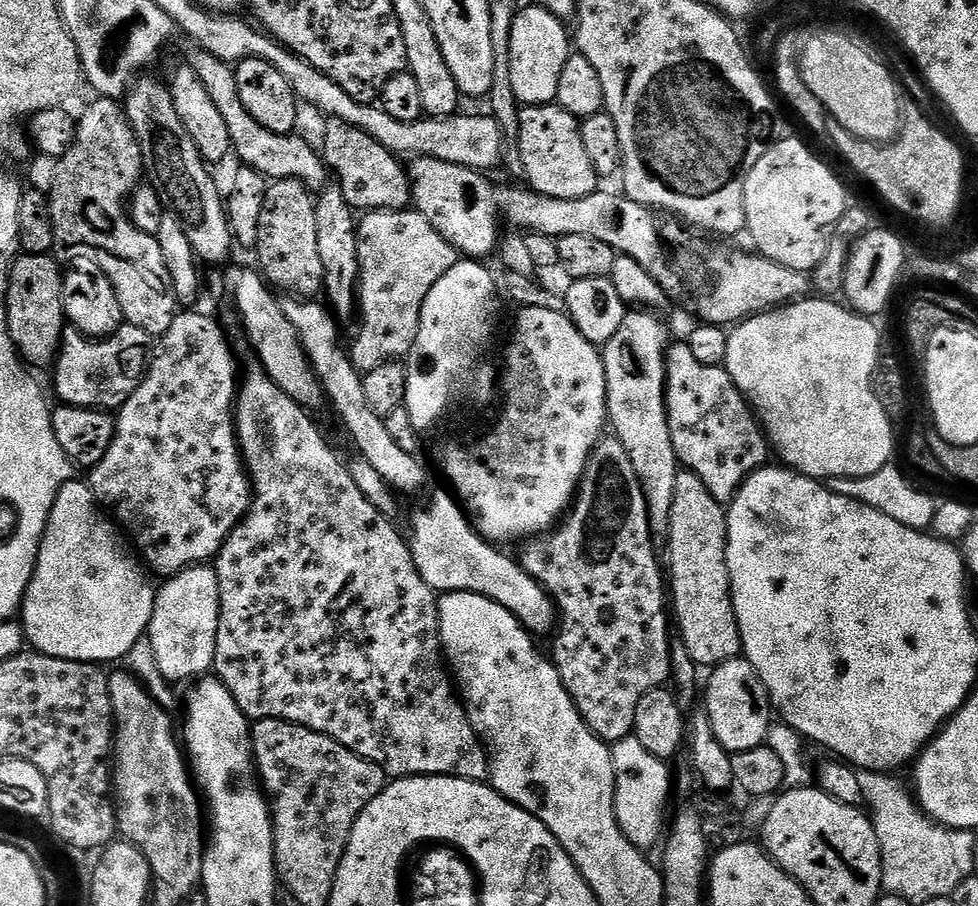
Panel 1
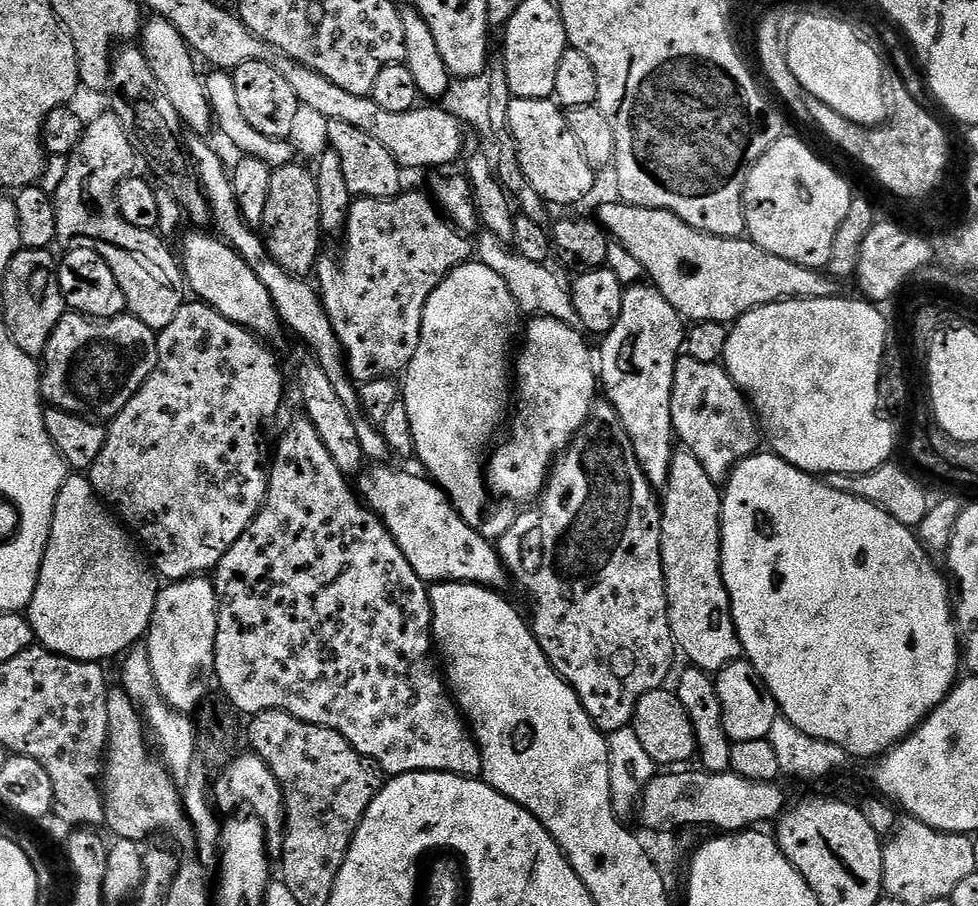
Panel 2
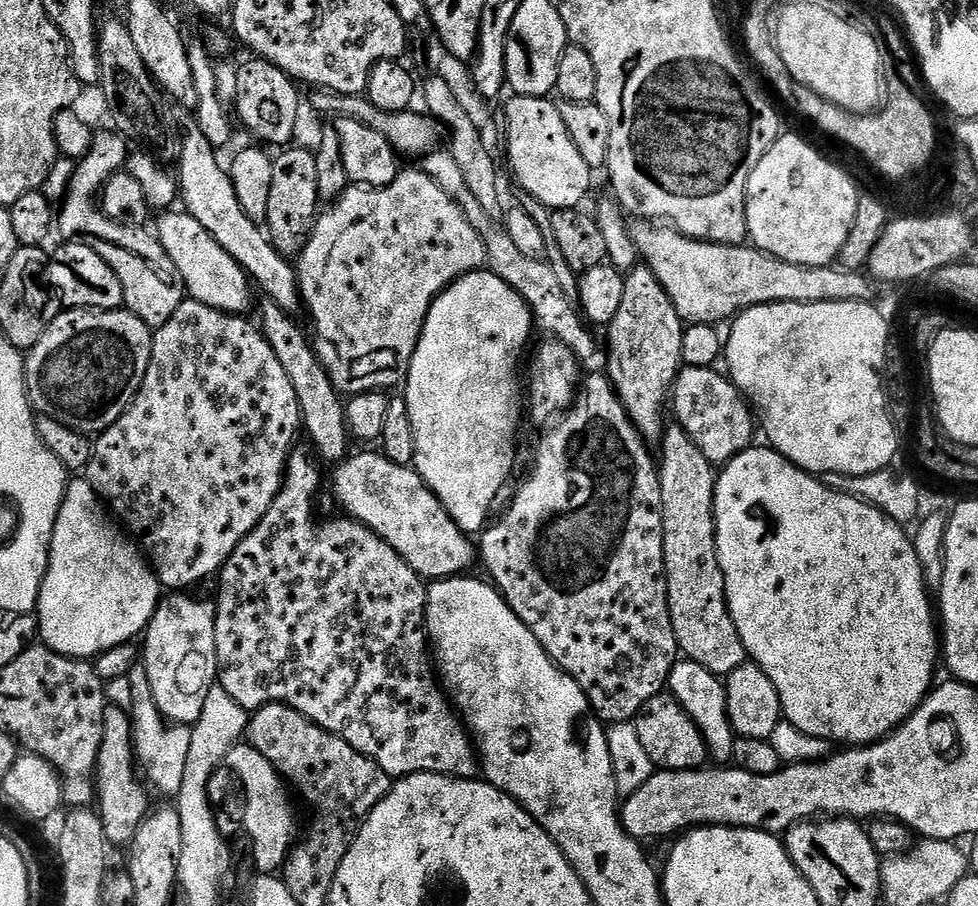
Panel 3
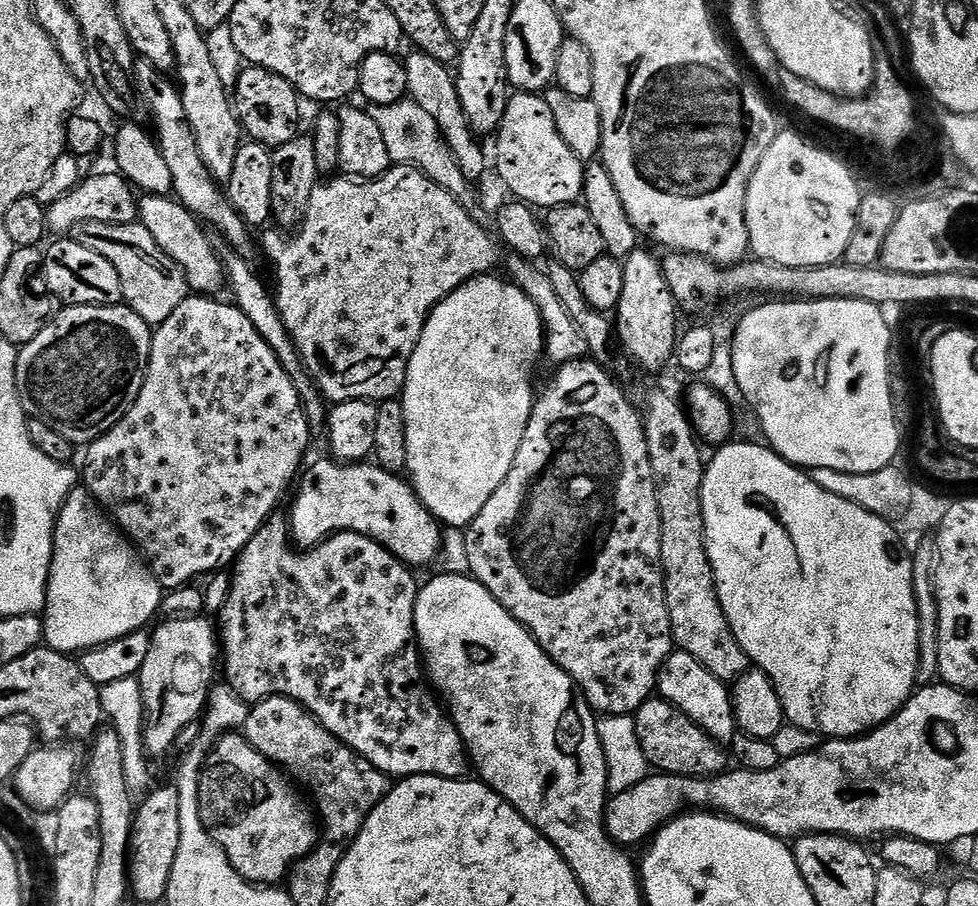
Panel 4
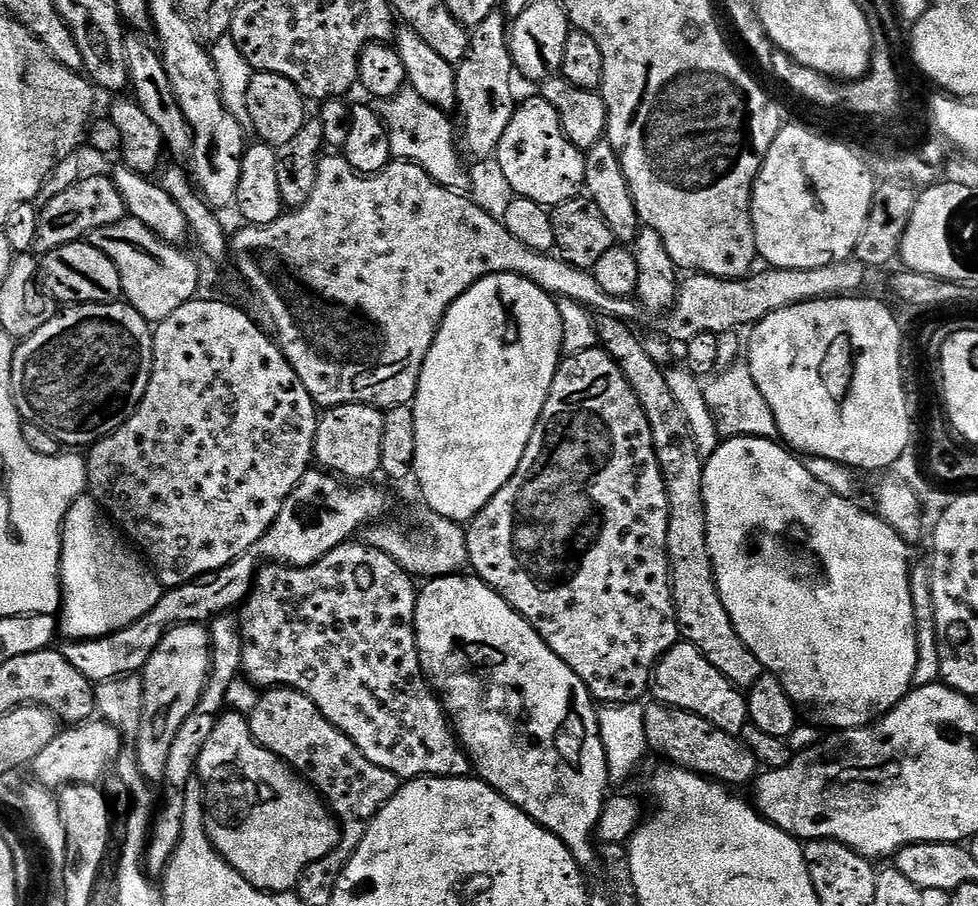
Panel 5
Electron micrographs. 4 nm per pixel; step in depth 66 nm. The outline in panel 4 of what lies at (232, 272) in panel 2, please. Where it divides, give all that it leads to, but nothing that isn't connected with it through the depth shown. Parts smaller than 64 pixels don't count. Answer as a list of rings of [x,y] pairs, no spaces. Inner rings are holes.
[[[144,194],[140,196],[139,223],[158,242],[158,246],[176,265],[184,271],[184,277],[188,280],[188,287],[196,294],[216,294],[220,287],[226,284],[226,269],[223,260],[220,259],[217,249],[212,248],[212,240],[204,233],[205,225],[201,223],[187,206],[171,195],[152,196]]]

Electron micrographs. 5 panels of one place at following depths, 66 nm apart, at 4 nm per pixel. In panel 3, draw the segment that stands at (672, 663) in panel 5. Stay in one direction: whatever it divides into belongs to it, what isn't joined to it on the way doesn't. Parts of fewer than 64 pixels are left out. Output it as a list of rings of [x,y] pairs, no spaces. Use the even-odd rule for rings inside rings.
[[[680,658],[672,667],[672,673],[668,675],[666,688],[698,726],[698,730],[704,736],[704,741],[708,744],[709,757],[717,765],[727,765],[732,759],[734,742],[738,737],[730,722],[728,689],[725,681],[715,676],[710,670],[706,670],[706,666],[687,658]]]

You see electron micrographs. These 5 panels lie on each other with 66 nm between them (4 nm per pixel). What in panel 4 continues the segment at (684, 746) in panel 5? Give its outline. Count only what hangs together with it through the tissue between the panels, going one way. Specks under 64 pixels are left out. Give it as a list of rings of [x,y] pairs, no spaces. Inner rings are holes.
[[[649,698],[634,713],[640,729],[640,742],[648,755],[649,765],[661,773],[678,776],[711,777],[729,771],[728,756],[718,741],[700,724],[690,719],[682,709],[663,698]]]

